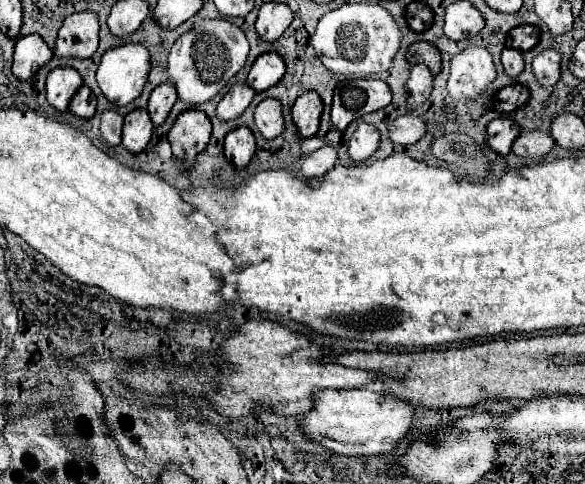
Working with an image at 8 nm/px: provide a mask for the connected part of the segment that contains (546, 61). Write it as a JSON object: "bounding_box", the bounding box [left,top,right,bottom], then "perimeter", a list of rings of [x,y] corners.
{"bounding_box":[532,49,560,87],"perimeter":[[[554,49],[542,51],[532,61],[534,77],[542,87],[550,87],[560,79],[560,53]]]}

